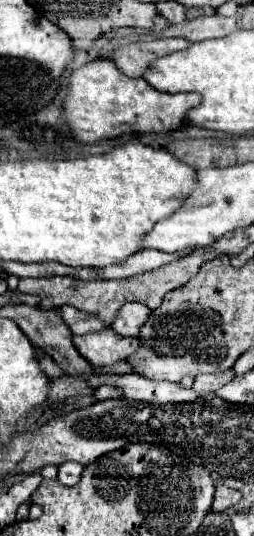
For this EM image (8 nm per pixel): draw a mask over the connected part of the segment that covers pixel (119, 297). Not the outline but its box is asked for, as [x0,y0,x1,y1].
[17,250,221,324]

